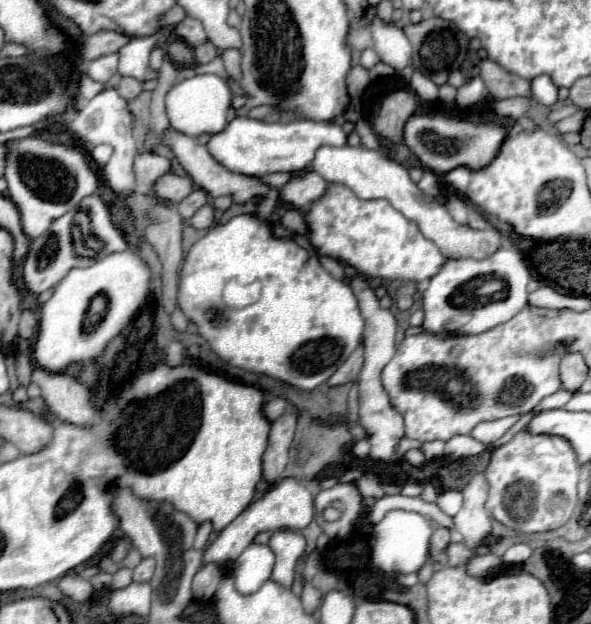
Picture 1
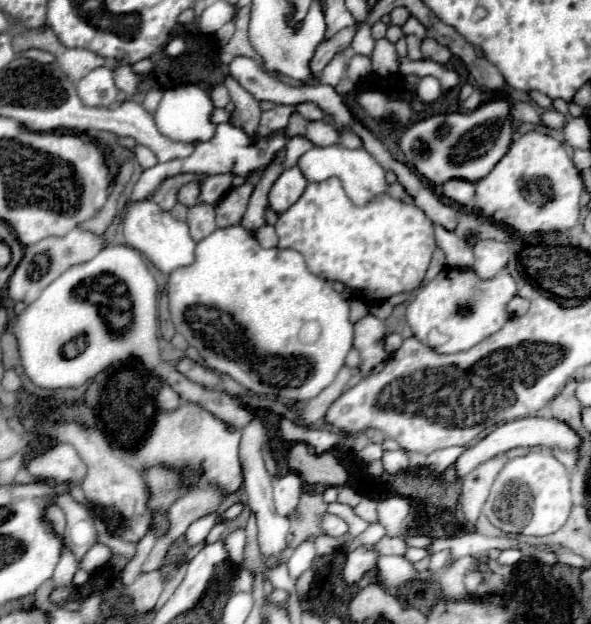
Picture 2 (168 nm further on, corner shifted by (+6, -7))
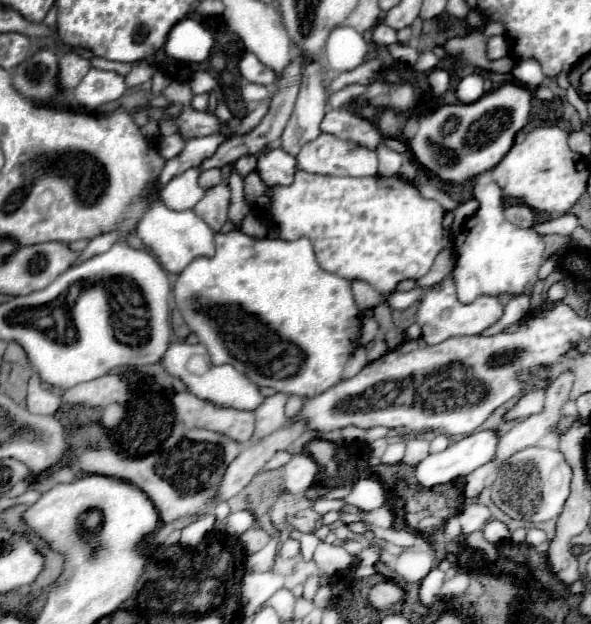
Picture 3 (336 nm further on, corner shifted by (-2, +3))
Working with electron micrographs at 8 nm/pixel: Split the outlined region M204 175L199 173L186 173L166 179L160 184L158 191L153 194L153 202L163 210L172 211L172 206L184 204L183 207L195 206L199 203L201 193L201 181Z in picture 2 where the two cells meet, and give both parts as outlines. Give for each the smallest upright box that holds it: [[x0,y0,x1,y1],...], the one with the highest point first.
[[153,173,205,211],[177,181,201,207]]

